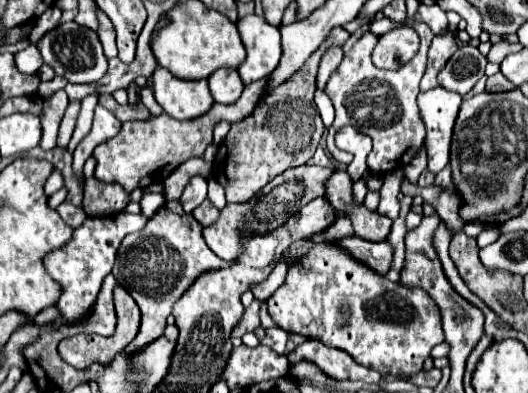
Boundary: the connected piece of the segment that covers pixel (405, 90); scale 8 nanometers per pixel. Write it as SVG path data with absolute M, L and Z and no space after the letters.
M416 24L416 30L422 38L418 54L412 58L412 62L404 64L400 70L380 70L372 64L372 50L376 46L376 34L366 32L350 52L344 54L342 64L338 70L330 76L326 84L326 94L330 96L334 108L336 108L336 120L328 128L328 152L332 158L343 165L348 165L348 153L344 153L335 144L335 135L342 126L352 124L354 128L362 130L364 134L372 136L374 148L368 156L368 170L374 174L386 174L392 170L398 170L398 166L406 166L412 162L412 156L416 156L416 150L424 144L424 124L418 114L416 96L420 92L420 78L426 70L428 62L428 46L432 42L434 32L426 24Z

